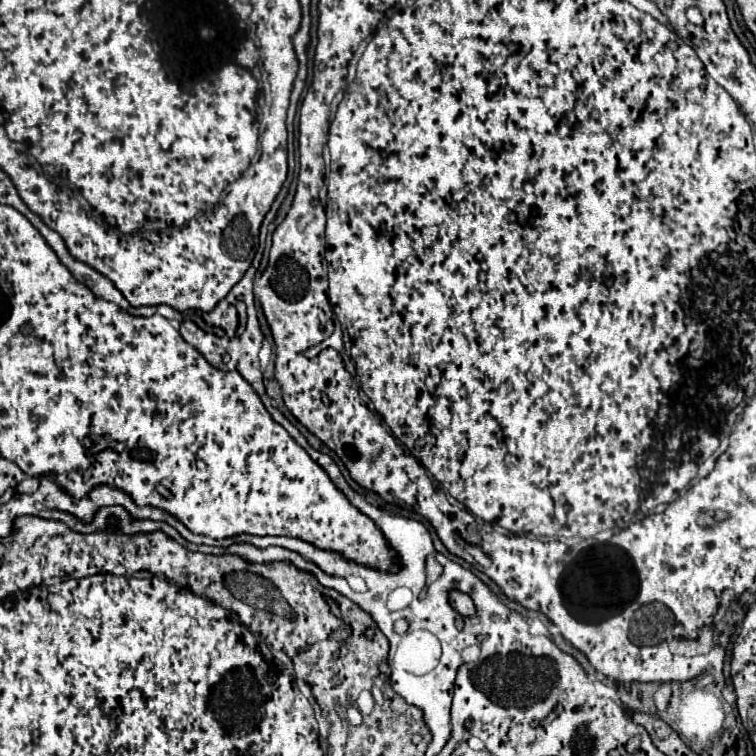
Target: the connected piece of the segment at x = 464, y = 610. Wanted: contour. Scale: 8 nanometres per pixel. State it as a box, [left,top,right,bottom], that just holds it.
[450,590,476,616]

